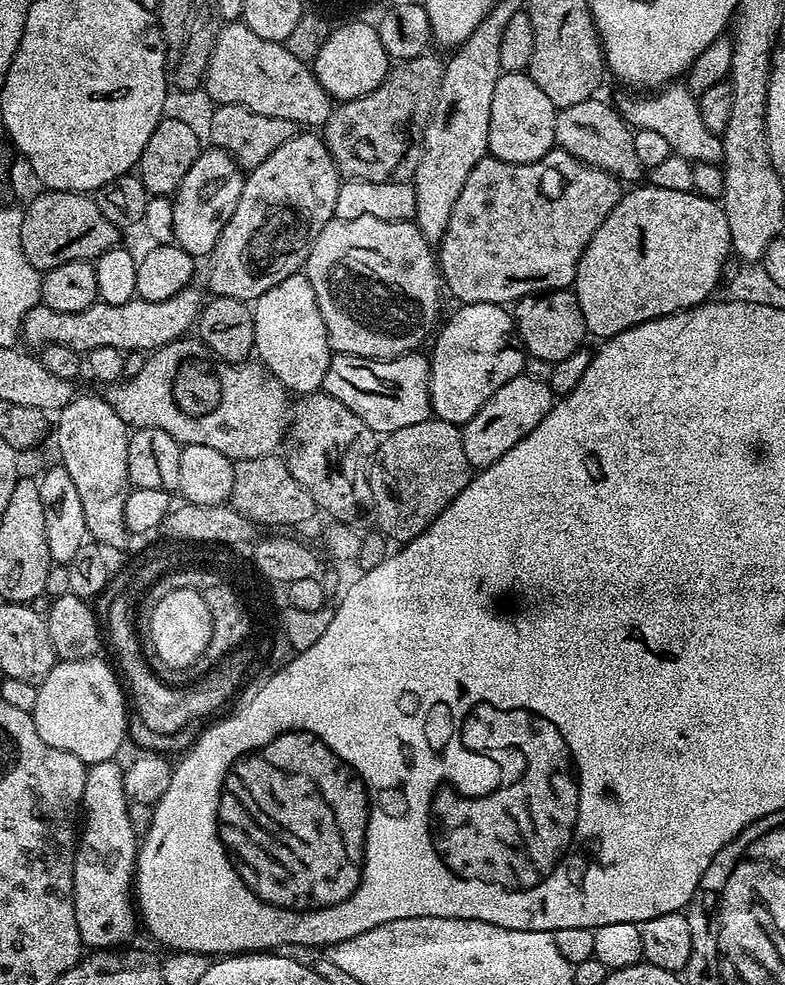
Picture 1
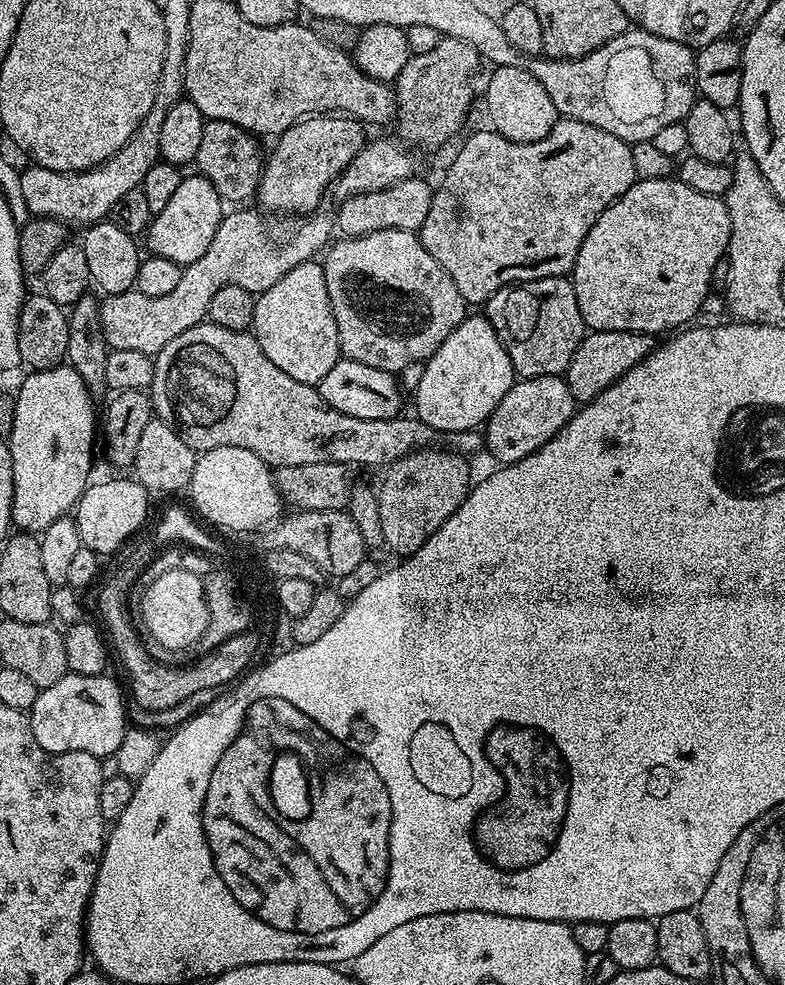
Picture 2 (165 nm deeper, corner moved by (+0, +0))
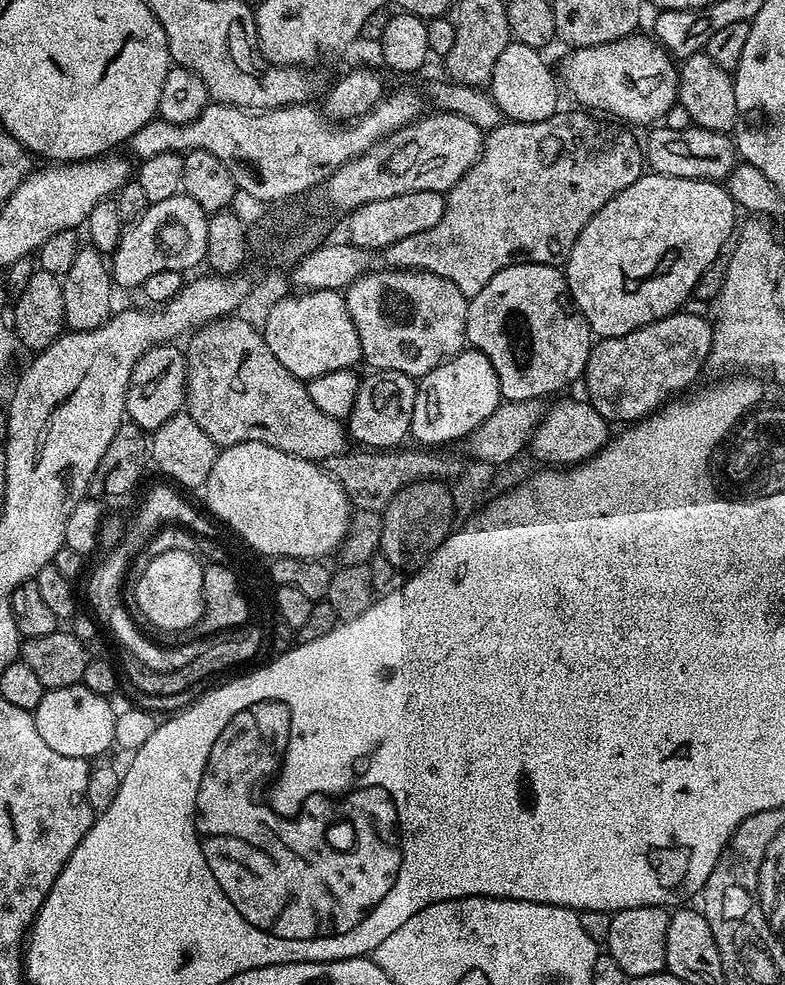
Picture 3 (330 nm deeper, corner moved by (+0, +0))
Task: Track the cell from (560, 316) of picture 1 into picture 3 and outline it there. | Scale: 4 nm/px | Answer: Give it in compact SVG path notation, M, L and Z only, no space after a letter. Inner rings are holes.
M511 264L506 266L506 270L498 270L498 274L494 274L494 278L490 278L490 282L486 282L486 286L482 286L482 290L478 290L478 294L474 294L468 301L466 340L475 351L486 354L486 358L490 358L490 366L494 366L494 370L498 374L500 395L504 400L544 400L549 398L548 396L555 397L560 394L555 394L555 392L570 387L575 380L577 383L583 377L594 343L592 328L586 322L584 315L576 309L576 304L568 289L568 280L563 271L555 264Z

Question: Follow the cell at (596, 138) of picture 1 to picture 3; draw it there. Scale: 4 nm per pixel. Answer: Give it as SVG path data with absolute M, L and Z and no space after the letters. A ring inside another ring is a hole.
M663 126L651 129L648 144L643 145L646 164L657 176L723 181L738 163L738 149L723 132L711 132L695 126L686 130L670 130Z

